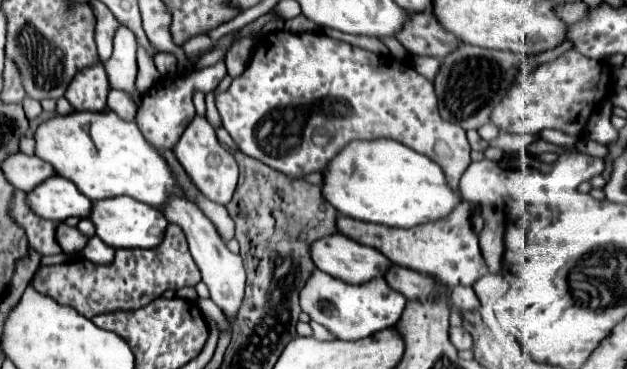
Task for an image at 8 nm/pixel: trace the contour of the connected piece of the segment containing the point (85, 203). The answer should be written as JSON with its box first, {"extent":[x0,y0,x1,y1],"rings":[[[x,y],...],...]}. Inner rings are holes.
{"extent":[28,175,94,223],"rings":[[[60,175],[50,177],[48,181],[40,183],[32,193],[28,193],[28,203],[36,215],[54,223],[62,223],[68,217],[88,219],[94,205],[78,191],[72,181]]]}

